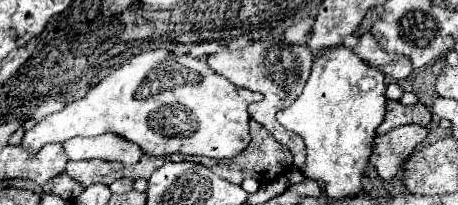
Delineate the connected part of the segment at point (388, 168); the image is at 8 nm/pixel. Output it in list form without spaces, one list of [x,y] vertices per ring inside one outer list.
[[[406,124],[392,128],[382,136],[376,136],[370,164],[378,170],[380,178],[388,182],[394,180],[402,170],[404,162],[408,160],[408,156],[414,152],[414,148],[426,138],[426,134],[428,134],[426,128]]]

